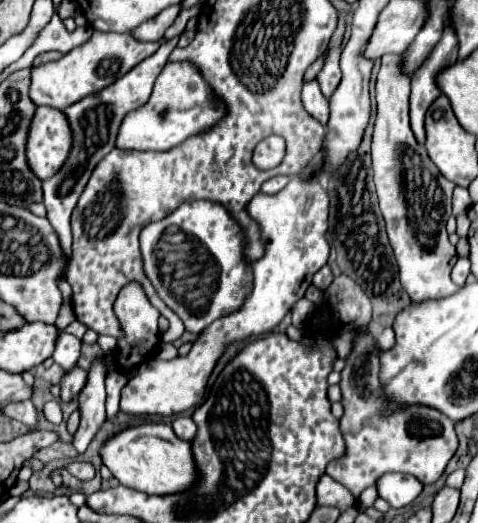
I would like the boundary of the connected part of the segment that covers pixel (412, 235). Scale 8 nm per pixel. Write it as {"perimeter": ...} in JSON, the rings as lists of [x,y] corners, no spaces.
{"perimeter":[[[387,53],[381,57],[381,69],[377,75],[377,85],[375,85],[377,117],[373,125],[371,155],[373,155],[373,171],[375,171],[379,207],[381,207],[385,225],[387,225],[389,243],[393,247],[393,253],[399,265],[401,285],[409,293],[411,301],[425,301],[425,299],[447,297],[459,289],[449,277],[457,261],[457,251],[455,251],[455,245],[449,243],[449,237],[445,231],[445,223],[451,217],[451,195],[457,185],[453,181],[447,181],[439,173],[435,163],[429,159],[425,147],[421,147],[415,141],[415,135],[411,133],[411,127],[409,127],[409,89],[411,87],[409,87],[409,77],[405,77],[399,71],[399,65],[401,65],[399,55]]]}

